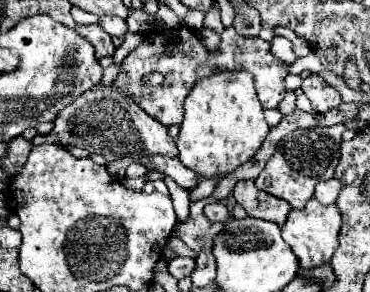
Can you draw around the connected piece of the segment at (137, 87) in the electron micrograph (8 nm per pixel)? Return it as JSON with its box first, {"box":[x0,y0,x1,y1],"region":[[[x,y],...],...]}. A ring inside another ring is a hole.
{"box":[114,25,288,125],"region":[[[186,25],[144,35],[140,47],[128,53],[120,65],[120,73],[114,79],[114,87],[126,91],[132,101],[140,105],[150,117],[162,125],[180,125],[184,117],[184,99],[196,81],[222,71],[248,71],[254,75],[256,93],[264,109],[276,109],[284,99],[282,89],[288,65],[270,53],[270,43],[260,37],[242,37],[234,31],[234,45],[218,45],[216,51],[208,51],[200,37],[194,35]]]}

